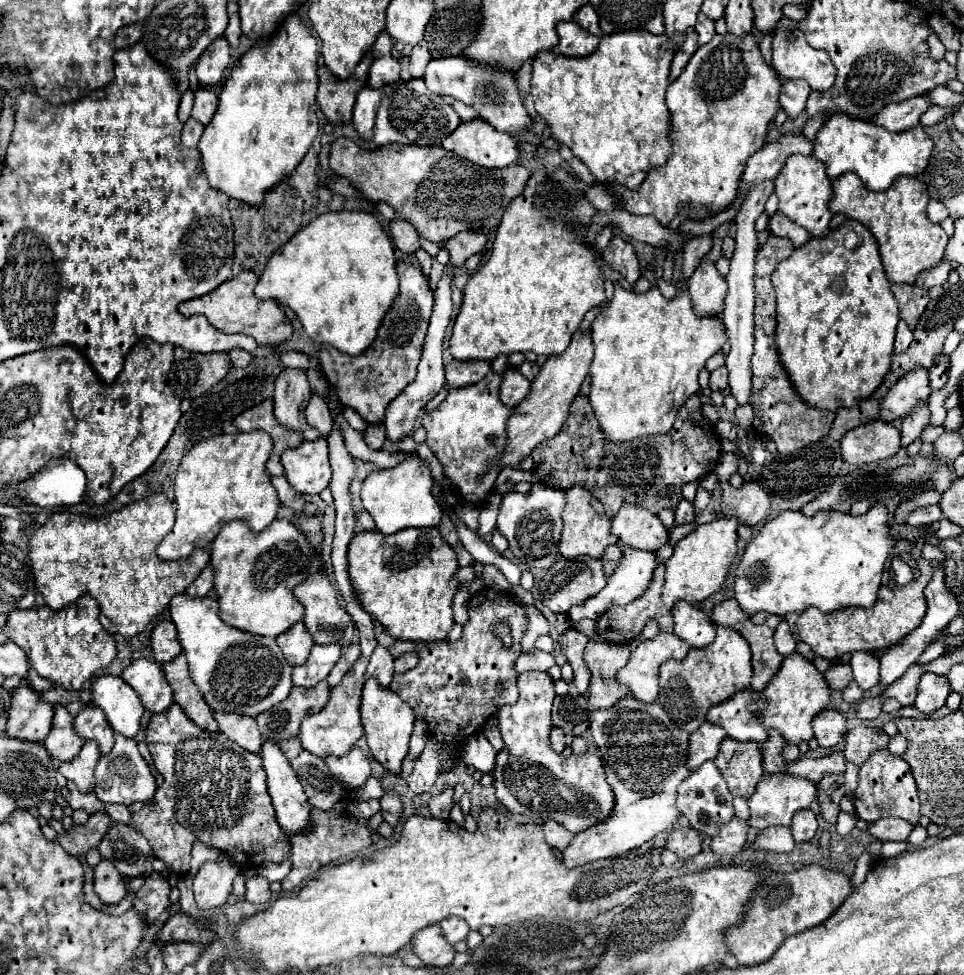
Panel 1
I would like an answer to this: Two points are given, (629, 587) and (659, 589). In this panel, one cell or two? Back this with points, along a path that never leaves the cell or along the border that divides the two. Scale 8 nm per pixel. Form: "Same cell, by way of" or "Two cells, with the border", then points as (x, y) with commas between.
Two cells, with the border (596, 620), (604, 611), (608, 610), (609, 606), (624, 606), (643, 597), (660, 563)

